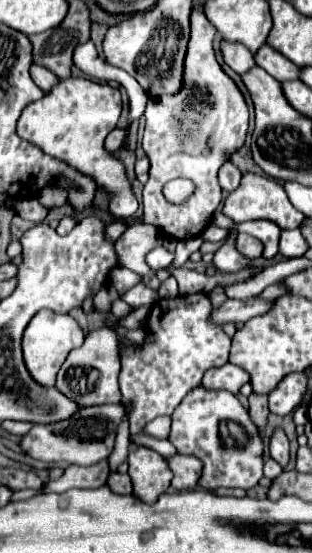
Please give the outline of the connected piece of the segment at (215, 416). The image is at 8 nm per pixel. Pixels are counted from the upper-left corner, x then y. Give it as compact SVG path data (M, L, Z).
M204 387L190 391L172 413L170 443L178 453L194 455L202 461L204 467L198 485L206 491L218 487L250 489L262 479L264 441L238 397L228 391L208 391Z

